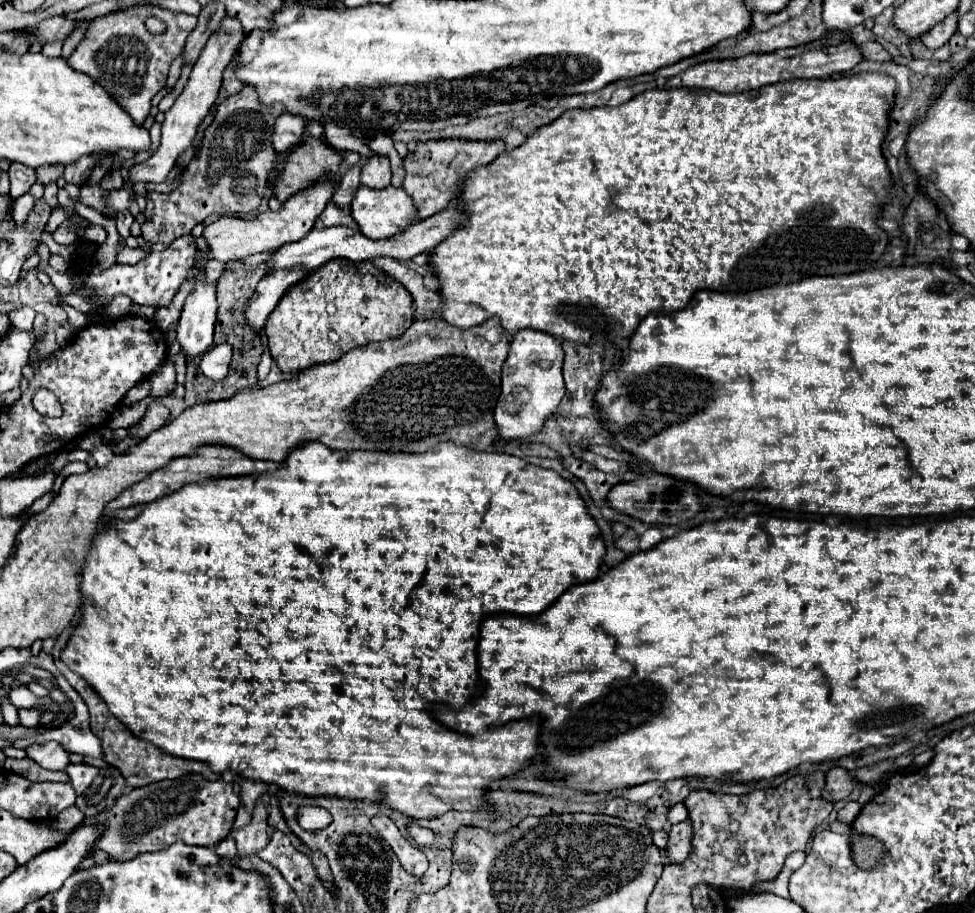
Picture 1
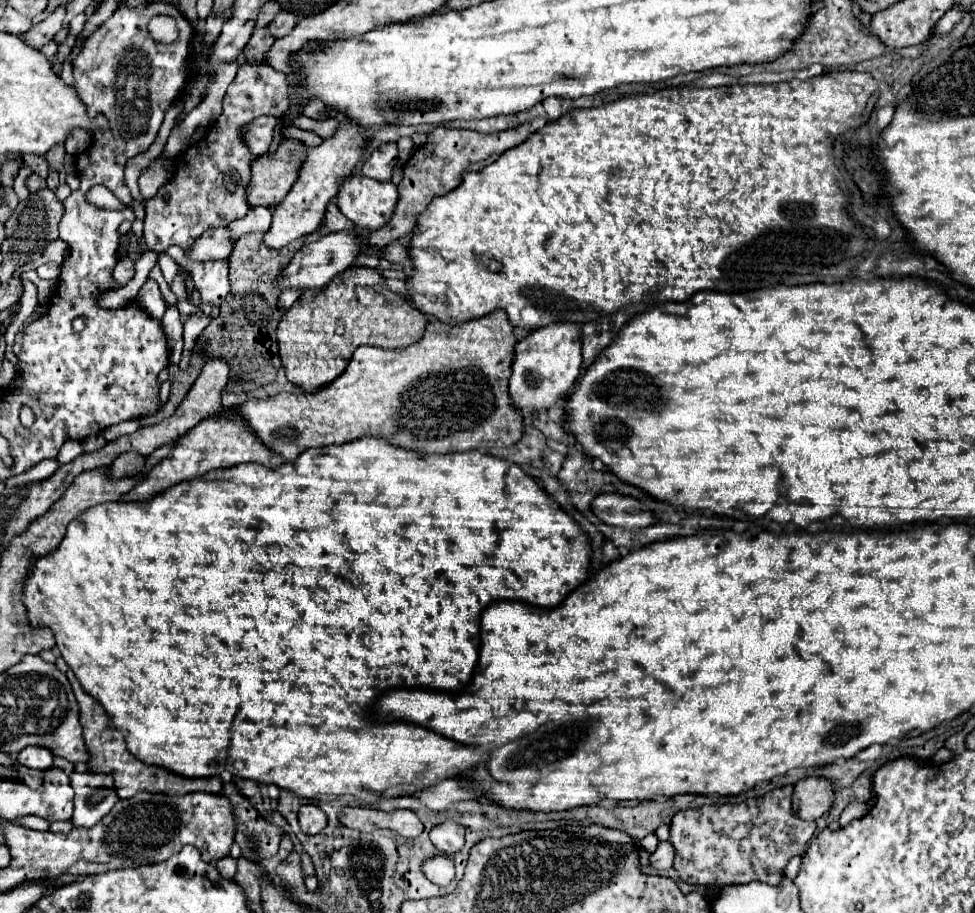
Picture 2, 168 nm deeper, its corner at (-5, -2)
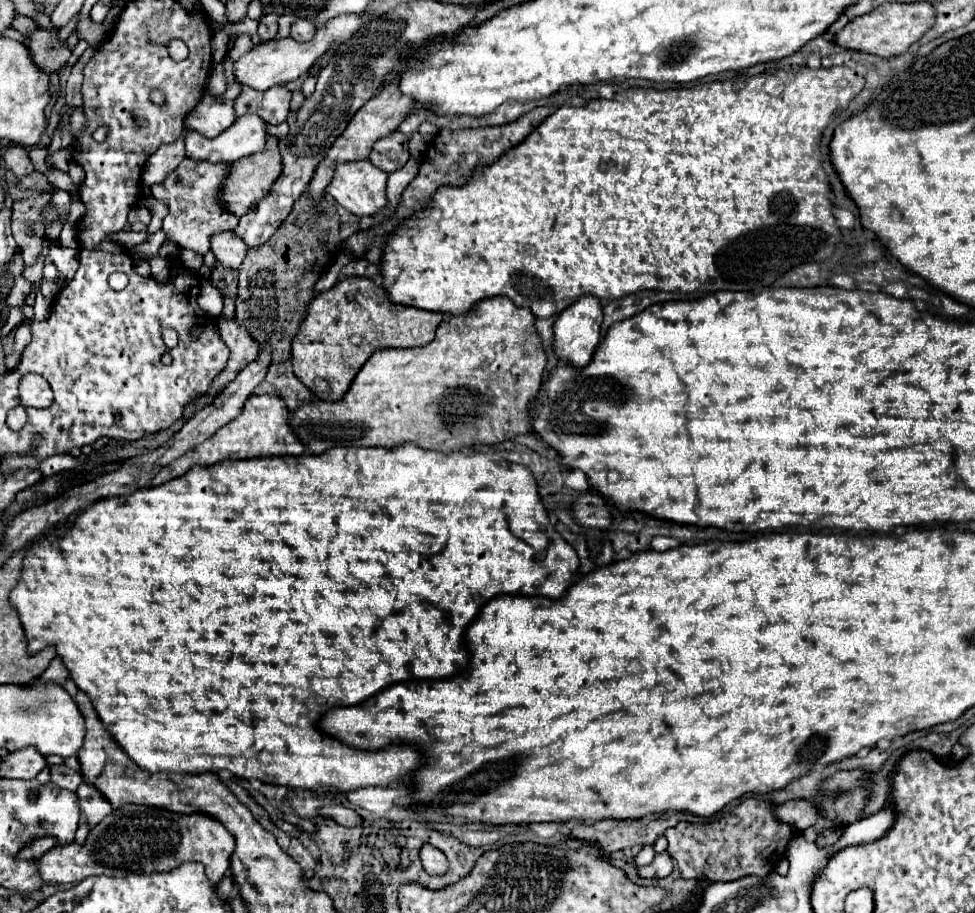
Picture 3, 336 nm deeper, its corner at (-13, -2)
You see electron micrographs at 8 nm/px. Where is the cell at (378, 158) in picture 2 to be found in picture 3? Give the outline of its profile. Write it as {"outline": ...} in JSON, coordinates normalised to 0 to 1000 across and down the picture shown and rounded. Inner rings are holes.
{"outline":[[[402,145],[396,151],[390,151],[384,158],[384,164],[379,169],[379,177],[384,182],[388,182],[390,186],[394,186],[396,191],[406,188],[408,184],[412,184],[418,177],[421,169],[418,169],[418,151],[412,145]]]}

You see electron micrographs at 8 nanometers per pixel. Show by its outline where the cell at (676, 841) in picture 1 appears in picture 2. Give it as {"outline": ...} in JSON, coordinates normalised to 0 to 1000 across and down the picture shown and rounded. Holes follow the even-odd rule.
{"outline":[[[685,920],[677,922],[673,933],[667,938],[667,946],[671,951],[675,951],[675,953],[685,953],[685,951],[689,951],[691,935],[693,935],[693,931],[689,931],[689,924]]]}

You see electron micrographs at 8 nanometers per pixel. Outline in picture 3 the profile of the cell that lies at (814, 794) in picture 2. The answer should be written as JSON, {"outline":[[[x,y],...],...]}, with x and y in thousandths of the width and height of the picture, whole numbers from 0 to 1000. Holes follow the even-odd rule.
{"outline":[[[810,876],[796,883],[796,896],[808,900],[814,909],[827,909],[839,898],[839,885],[831,876]]]}

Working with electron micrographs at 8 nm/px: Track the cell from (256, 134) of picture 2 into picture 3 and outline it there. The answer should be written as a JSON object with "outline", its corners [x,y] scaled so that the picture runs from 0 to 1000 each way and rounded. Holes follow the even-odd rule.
{"outline":[[[250,125],[222,151],[209,151],[203,145],[191,145],[191,171],[211,177],[242,177],[248,171],[271,164],[273,136],[263,125]]]}

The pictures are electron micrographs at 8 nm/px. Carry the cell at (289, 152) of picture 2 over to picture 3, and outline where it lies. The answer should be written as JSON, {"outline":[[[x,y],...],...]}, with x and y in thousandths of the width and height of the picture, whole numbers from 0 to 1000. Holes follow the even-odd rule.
{"outline":[[[275,151],[275,160],[267,169],[256,169],[254,173],[246,173],[244,177],[238,177],[234,184],[234,199],[228,204],[226,221],[228,226],[242,237],[252,234],[258,223],[267,217],[271,217],[277,208],[277,204],[283,199],[283,195],[289,188],[289,177],[287,177],[287,166],[285,166],[285,151]]]}

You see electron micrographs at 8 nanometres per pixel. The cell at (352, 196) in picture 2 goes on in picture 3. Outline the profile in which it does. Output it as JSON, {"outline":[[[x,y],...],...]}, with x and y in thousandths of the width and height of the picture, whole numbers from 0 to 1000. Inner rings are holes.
{"outline":[[[379,175],[353,177],[343,184],[343,195],[334,210],[355,230],[365,237],[384,237],[390,232],[396,219],[398,191],[382,182]]]}

